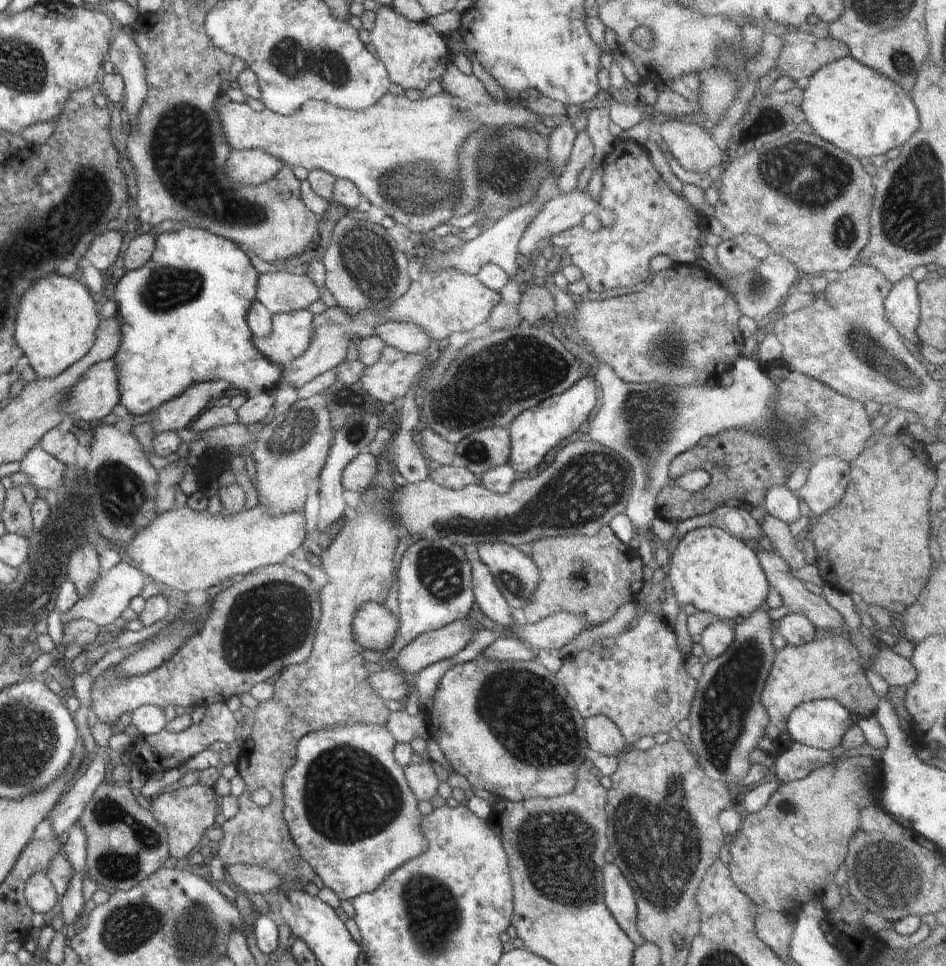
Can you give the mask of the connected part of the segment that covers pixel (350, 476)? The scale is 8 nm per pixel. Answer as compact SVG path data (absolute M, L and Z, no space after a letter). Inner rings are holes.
M368 450L361 452L345 467L341 476L343 490L364 494L371 485L377 469L377 458Z

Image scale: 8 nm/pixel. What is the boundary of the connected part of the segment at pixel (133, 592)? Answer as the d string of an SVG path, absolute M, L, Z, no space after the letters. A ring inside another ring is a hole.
M124 561L108 570L102 570L98 581L92 585L91 592L85 594L70 610L61 614L63 626L74 619L91 619L104 630L118 626L129 611L128 606L132 598L139 596L142 587L148 582L144 575Z

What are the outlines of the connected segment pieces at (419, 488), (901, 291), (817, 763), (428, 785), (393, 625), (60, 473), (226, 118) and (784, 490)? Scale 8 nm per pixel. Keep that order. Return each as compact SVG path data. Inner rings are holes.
M586 436L580 438L562 447L542 472L516 479L506 494L489 491L480 484L449 489L430 478L398 487L393 495L397 521L404 534L449 538L461 547L506 543L522 549L544 537L596 536L601 526L624 512L633 489L633 469L614 450L590 442Z
M911 275L891 286L884 302L885 316L903 341L918 346L921 342L916 335L920 324L919 284Z
M796 741L790 743L791 748L785 750L782 754L779 754L773 764L776 766L776 778L780 783L789 783L790 781L797 781L803 779L811 772L818 770L821 766L829 765L836 757L832 757L829 751L822 749L815 749L814 747L806 746Z
M430 758L422 760L420 763L411 762L403 768L406 780L412 792L417 796L417 800L430 800L437 793L440 781L436 772L432 769Z
M365 602L355 612L351 629L353 641L362 649L384 652L394 640L399 620L384 604Z
M37 445L21 461L20 471L27 474L32 486L36 486L36 489L43 493L50 488L56 490L58 486L62 486L67 465L50 456Z
M387 92L382 98L380 98L380 100L378 100L378 102L376 102L375 105L369 106L368 108L363 108L360 110L350 110L350 109L343 109L337 106L334 106L333 104L324 102L324 101L315 101L315 100L307 100L294 114L291 115L281 115L275 112L272 112L269 108L264 107L263 110L260 111L256 111L254 109L252 109L251 107L248 106L247 103L237 103L235 101L227 101L226 104L216 104L217 106L217 111L221 120L221 125L224 131L224 136L225 136L225 141L228 143L228 146L231 148L231 152L235 151L235 150L244 150L244 149L260 149L263 150L265 153L271 154L274 158L277 158L278 161L282 162L282 165L290 165L291 168L294 166L302 166L302 168L306 168L306 170L312 170L314 169L322 169L323 171L329 172L332 176L335 176L337 179L346 179L349 180L350 182L352 182L352 184L356 185L356 188L360 191L360 194L362 196L363 200L368 200L368 202L371 203L371 206L380 206L380 208L384 209L384 214L388 214L390 215L393 219L395 219L395 222L397 224L399 224L400 226L404 226L404 228L406 230L412 231L416 234L428 234L428 231L432 231L434 227L437 226L437 224L442 225L444 220L448 220L448 218L451 218L453 216L465 216L468 215L470 212L474 211L475 209L477 209L479 207L479 205L482 203L480 198L477 199L473 199L470 198L469 196L465 195L464 197L462 197L461 199L461 203L462 205L457 205L456 210L454 210L454 204L452 204L452 198L454 198L454 192L452 192L452 180L456 180L456 168L458 168L458 153L459 153L459 148L462 145L462 143L466 140L466 138L468 137L468 135L470 135L473 131L474 128L478 128L482 125L486 125L486 124L480 124L480 123L476 123L473 121L469 121L469 120L463 120L463 119L458 119L456 118L456 111L460 110L458 109L454 104L453 104L453 98L454 96L446 93L446 92L442 92L439 93L433 97L430 98L420 98L416 101L410 101L406 96L402 96L402 95L393 95L390 92Z
M785 484L769 486L764 496L764 508L772 516L782 519L788 526L801 516L799 498Z

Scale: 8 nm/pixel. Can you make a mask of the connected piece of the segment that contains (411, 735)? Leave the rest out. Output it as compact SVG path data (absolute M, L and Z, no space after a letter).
M404 707L391 711L386 719L385 727L398 743L410 743L417 736L426 741L432 737L427 731L425 716L422 713L410 716Z

